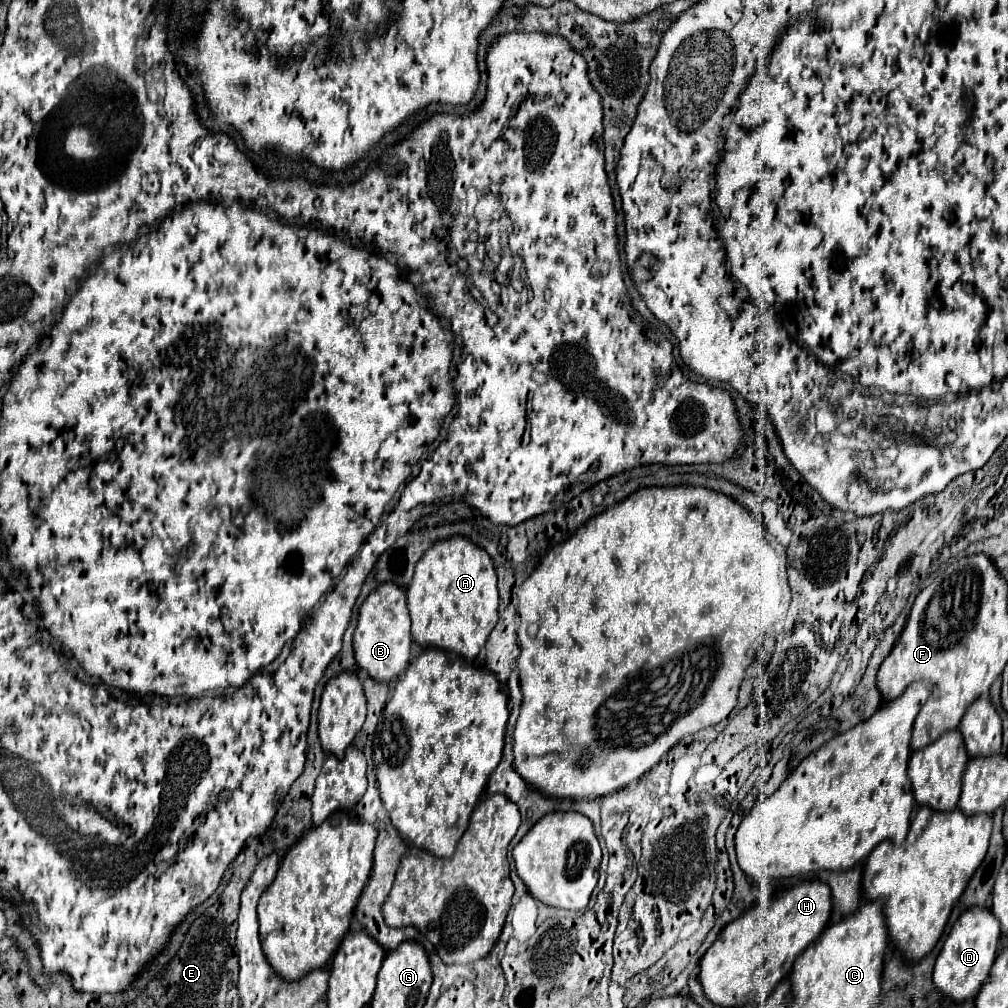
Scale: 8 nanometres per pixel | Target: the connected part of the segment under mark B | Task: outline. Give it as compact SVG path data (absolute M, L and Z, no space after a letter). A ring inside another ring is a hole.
M390 581L382 583L366 597L366 601L360 607L358 627L354 633L356 663L362 671L370 673L370 677L376 677L378 681L392 681L410 663L410 647L412 647L412 633L410 633L406 589Z

